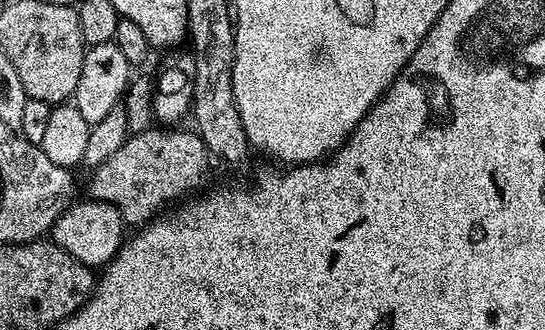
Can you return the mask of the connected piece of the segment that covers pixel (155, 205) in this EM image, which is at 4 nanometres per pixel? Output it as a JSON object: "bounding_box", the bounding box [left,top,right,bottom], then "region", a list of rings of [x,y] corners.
{"bounding_box":[88,127,211,227],"region":[[[154,127],[132,134],[111,159],[92,170],[88,196],[111,203],[129,227],[147,225],[164,210],[164,205],[188,198],[192,189],[204,183],[211,154],[196,131],[181,128],[185,127]]]}

